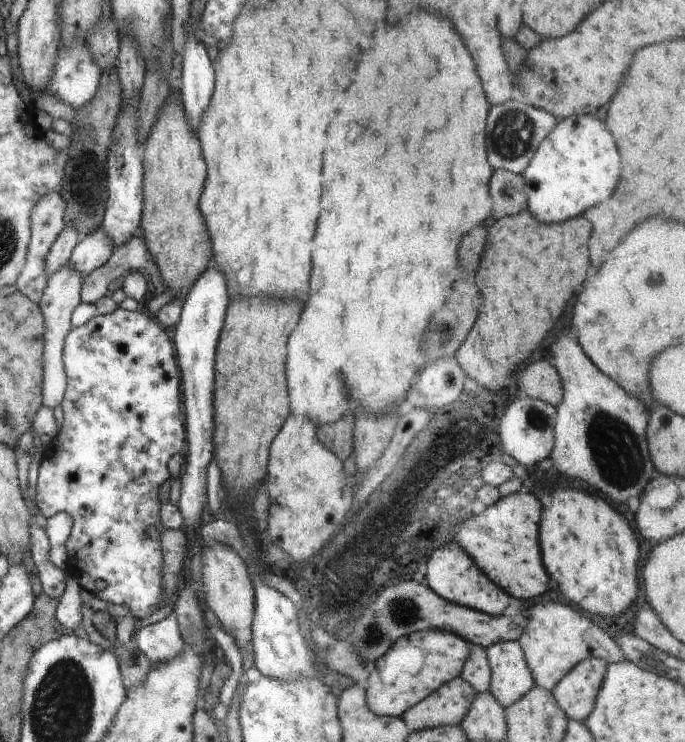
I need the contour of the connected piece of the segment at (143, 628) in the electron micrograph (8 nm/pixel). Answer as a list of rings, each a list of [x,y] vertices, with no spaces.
[[[171,610],[151,621],[140,623],[133,638],[152,665],[174,660],[184,652],[177,618]]]

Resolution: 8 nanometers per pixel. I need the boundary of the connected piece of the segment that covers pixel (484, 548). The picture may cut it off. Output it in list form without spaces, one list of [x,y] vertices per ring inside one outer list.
[[[518,491],[510,496],[501,496],[492,506],[479,509],[472,518],[464,519],[460,528],[454,528],[454,536],[449,543],[457,544],[469,556],[476,566],[504,592],[518,600],[530,600],[549,591],[550,577],[542,562],[539,544],[539,524],[543,506],[531,493]]]

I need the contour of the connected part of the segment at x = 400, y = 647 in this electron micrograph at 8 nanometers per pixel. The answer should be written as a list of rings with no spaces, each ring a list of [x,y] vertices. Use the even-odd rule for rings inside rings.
[[[444,630],[414,631],[399,638],[370,667],[369,677],[364,684],[368,709],[376,715],[401,717],[434,690],[460,677],[471,647],[462,637]]]

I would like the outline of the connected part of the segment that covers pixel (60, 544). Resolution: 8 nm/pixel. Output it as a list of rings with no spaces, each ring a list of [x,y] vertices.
[[[64,512],[47,519],[45,532],[49,539],[49,562],[58,569],[66,569],[66,542],[70,538],[73,522]]]

